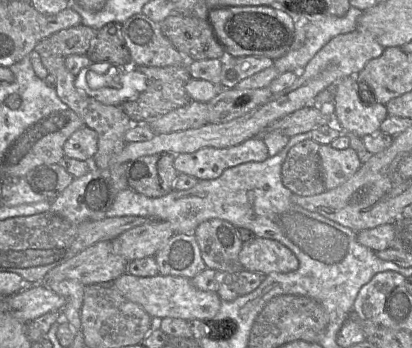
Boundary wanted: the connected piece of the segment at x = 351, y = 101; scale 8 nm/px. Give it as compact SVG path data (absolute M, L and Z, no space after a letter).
M349 76L337 81L334 85L334 116L342 131L363 137L380 131L381 123L388 116L386 106L382 104L365 104L358 93L357 77Z

